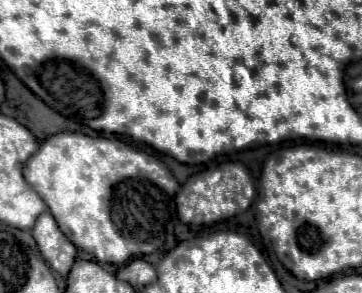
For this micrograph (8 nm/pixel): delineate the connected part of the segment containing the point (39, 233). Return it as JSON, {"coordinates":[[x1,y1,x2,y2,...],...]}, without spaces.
{"coordinates":[[49,211,41,213,41,217,37,217,37,223,33,227,33,237,35,237,37,247,43,255,43,259,47,261,47,265,53,271,57,271,59,275,67,277,67,273,71,271,71,265,75,261,77,247,61,233,61,229,57,227,57,223]]}

